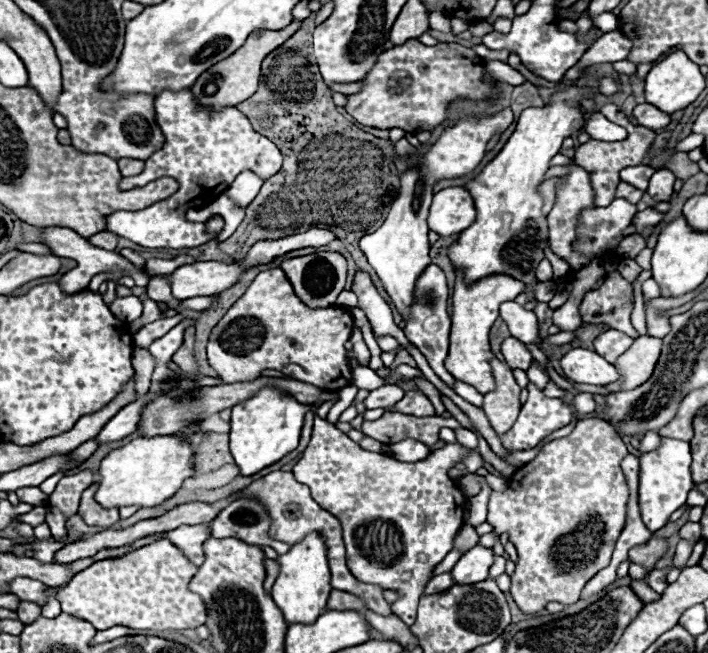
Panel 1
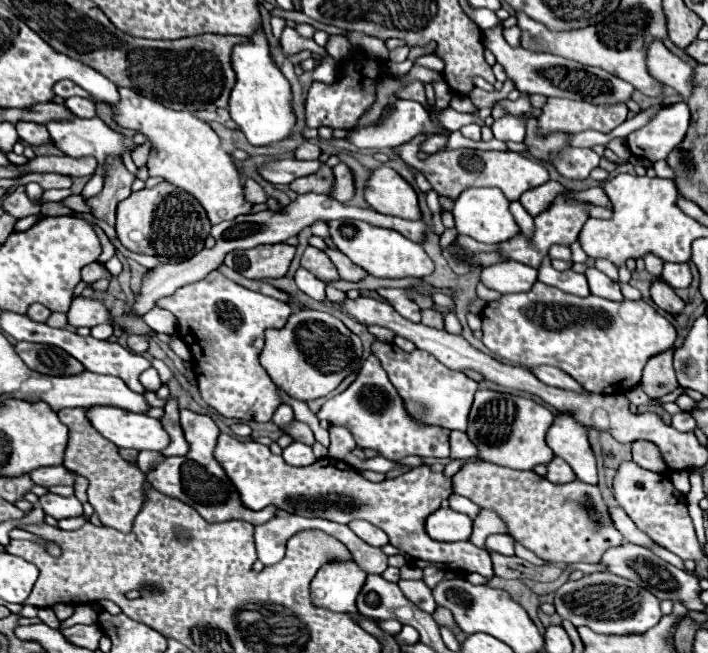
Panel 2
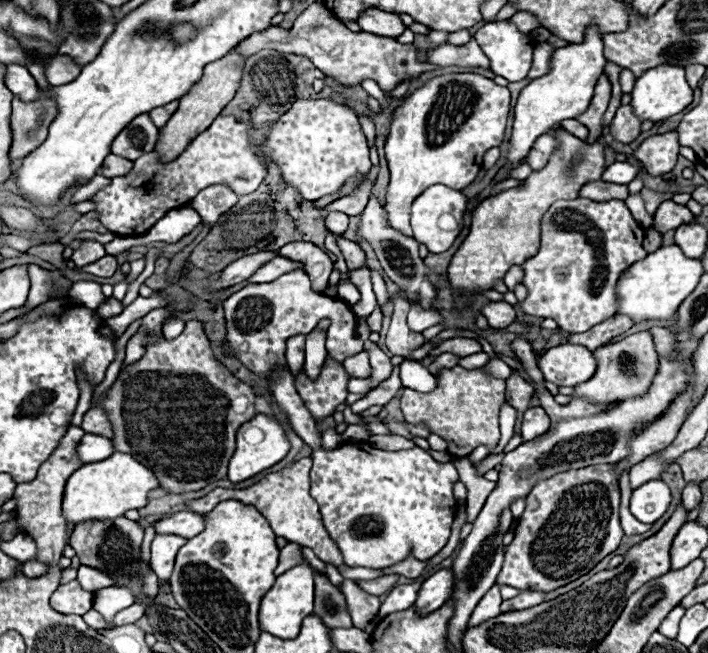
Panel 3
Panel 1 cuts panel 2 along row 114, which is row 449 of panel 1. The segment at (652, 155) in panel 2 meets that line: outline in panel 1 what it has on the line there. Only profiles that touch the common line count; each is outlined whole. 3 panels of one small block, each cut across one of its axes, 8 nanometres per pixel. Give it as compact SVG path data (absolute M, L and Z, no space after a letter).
M662 436L662 442L656 450L640 454L640 486L638 486L638 506L642 520L650 532L664 528L670 520L670 514L686 504L686 496L692 490L690 478L690 444L676 438Z

